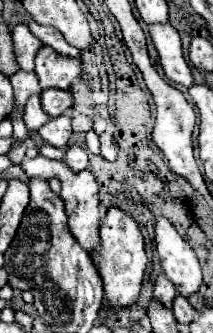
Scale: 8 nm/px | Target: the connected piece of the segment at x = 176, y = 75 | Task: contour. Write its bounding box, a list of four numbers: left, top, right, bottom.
[149,24,193,88]

